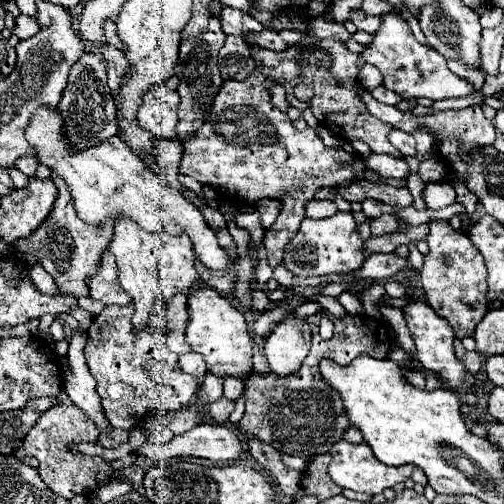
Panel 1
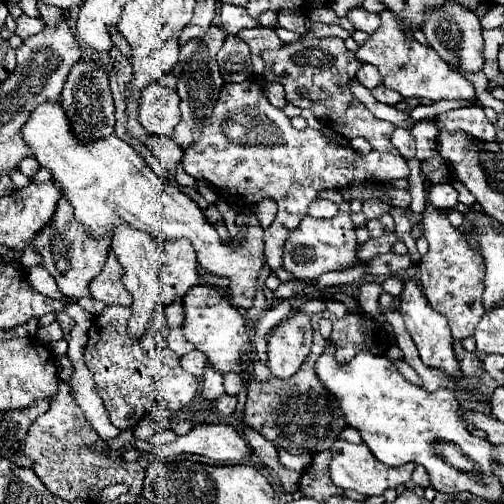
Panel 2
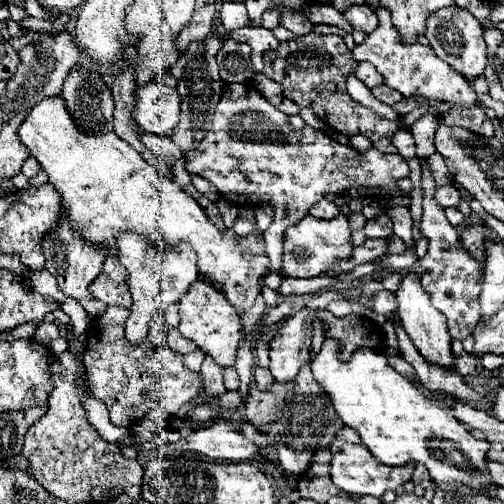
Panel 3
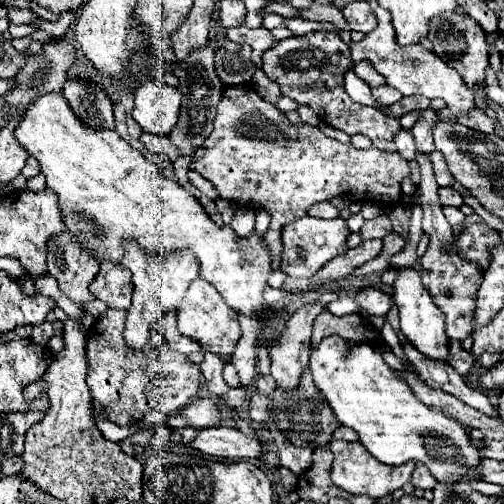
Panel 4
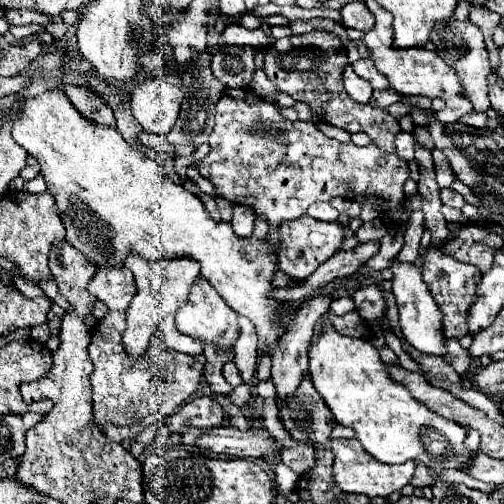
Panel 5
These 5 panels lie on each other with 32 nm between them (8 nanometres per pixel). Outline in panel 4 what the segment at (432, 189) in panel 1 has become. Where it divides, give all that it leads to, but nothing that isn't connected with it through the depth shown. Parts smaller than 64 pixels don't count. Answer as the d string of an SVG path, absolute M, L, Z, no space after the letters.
M452 186L440 188L440 190L438 190L438 200L440 200L442 206L456 206L456 208L462 206L462 196L460 196L460 192L456 192Z

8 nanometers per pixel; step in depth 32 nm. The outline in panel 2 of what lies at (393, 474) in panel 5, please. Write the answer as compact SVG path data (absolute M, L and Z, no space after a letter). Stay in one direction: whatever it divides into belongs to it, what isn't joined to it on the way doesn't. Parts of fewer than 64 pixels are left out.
M336 440L330 448L332 462L330 462L330 478L336 486L342 490L356 490L366 496L378 496L388 488L396 488L398 484L404 484L410 480L414 464L404 464L402 468L390 468L384 466L380 460L376 460L364 444L350 444L346 440Z

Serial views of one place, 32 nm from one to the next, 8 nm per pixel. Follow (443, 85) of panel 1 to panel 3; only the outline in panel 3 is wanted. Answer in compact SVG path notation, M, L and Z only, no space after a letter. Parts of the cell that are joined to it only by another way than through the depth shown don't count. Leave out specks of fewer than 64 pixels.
M386 8L376 10L380 18L380 26L368 34L368 38L354 48L354 60L370 62L384 76L384 84L388 88L398 90L402 96L423 96L427 99L441 100L456 104L456 108L468 108L476 104L476 92L462 74L458 74L452 66L448 66L430 46L422 46L420 42L404 44L396 26L392 24L392 16Z

